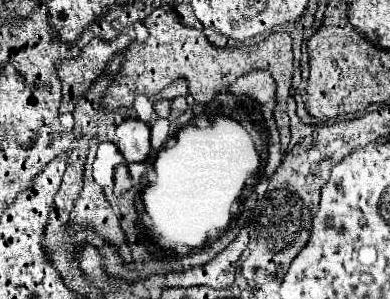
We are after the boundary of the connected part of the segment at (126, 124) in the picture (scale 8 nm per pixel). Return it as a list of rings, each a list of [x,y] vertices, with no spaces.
[[[124,119],[116,127],[114,135],[114,145],[122,153],[122,157],[132,163],[132,161],[146,161],[150,155],[150,129],[146,123],[138,119]]]

